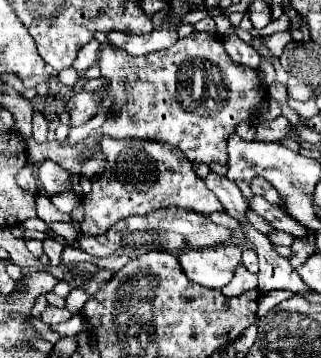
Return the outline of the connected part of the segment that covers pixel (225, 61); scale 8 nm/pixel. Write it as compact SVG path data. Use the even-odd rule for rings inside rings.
M195 31L177 39L169 49L143 57L131 57L113 45L105 45L99 53L99 67L105 85L95 93L99 103L103 97L111 97L107 121L75 145L63 145L61 141L37 143L33 137L25 139L27 155L33 165L51 159L83 179L97 179L105 173L101 137L171 143L177 145L191 163L211 165L217 161L225 165L229 159L227 139L235 133L239 123L251 121L257 115L267 95L267 85L261 81L259 71L235 63L223 47L223 37L215 33ZM85 149L93 153L87 159L83 157Z

